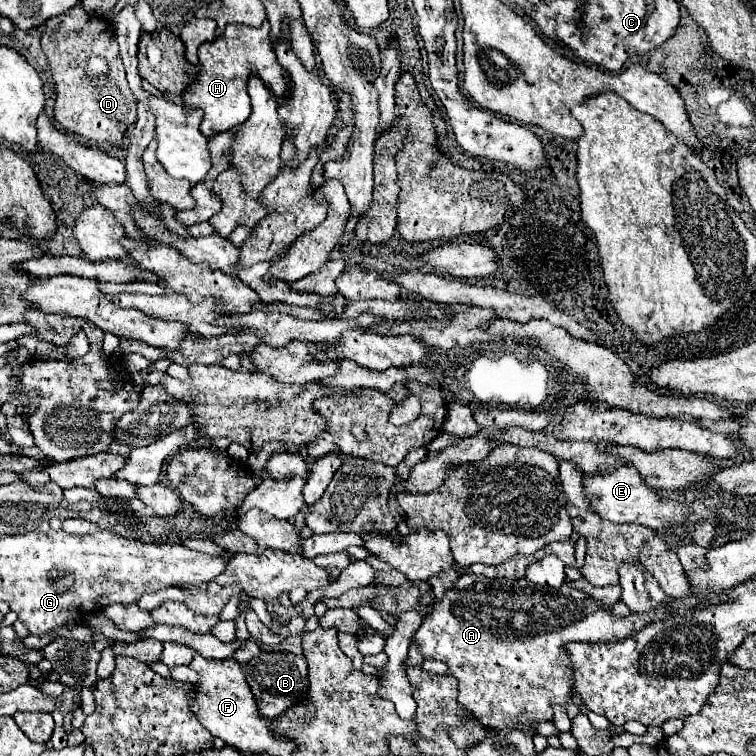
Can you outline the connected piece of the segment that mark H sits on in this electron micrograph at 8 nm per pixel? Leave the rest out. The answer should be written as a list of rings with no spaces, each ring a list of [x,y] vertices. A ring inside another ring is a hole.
[[[195,18],[181,28],[179,36],[185,42],[187,62],[189,64],[201,62],[201,70],[199,70],[195,82],[189,86],[189,90],[183,92],[183,106],[187,110],[201,108],[205,112],[203,130],[205,130],[207,138],[211,138],[219,132],[237,128],[251,116],[251,102],[249,102],[249,94],[247,94],[247,78],[251,72],[257,72],[265,80],[265,84],[278,100],[287,94],[285,70],[281,70],[281,66],[273,54],[269,30],[271,30],[271,24],[267,20],[259,28],[227,26],[225,34],[215,40],[215,22],[213,20]],[[197,48],[199,48],[199,60],[197,60]]]

